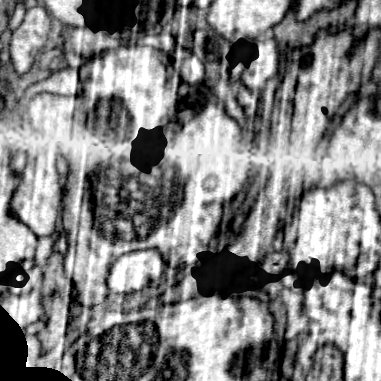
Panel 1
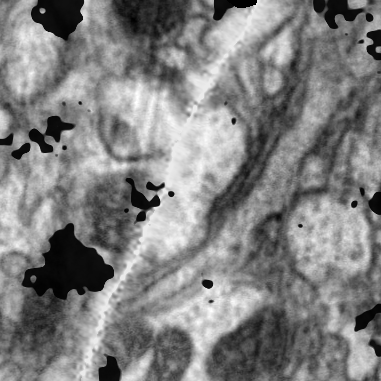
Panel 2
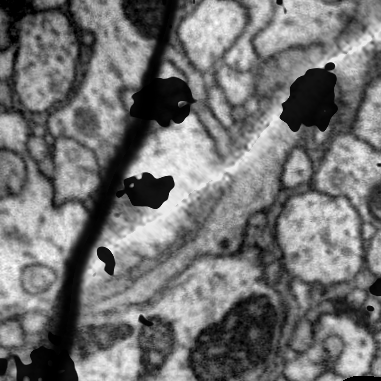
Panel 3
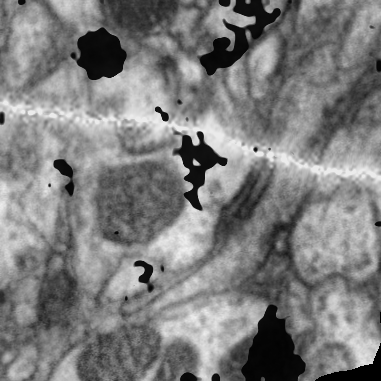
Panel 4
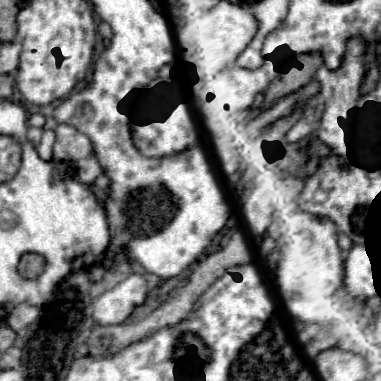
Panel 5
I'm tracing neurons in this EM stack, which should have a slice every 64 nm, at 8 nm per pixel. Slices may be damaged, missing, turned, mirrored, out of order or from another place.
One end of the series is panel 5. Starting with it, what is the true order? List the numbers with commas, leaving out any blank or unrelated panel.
5, 3, 2, 4, 1

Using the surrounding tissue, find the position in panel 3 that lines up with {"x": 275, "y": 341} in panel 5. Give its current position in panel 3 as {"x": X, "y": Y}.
{"x": 236, "y": 326}

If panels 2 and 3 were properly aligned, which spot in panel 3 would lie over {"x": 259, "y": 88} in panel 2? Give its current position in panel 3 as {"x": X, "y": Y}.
{"x": 225, "y": 94}

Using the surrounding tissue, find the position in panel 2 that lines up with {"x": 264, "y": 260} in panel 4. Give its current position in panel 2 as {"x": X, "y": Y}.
{"x": 258, "y": 250}

